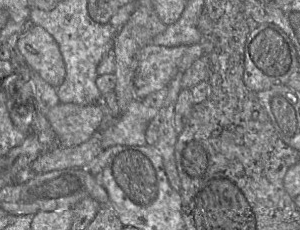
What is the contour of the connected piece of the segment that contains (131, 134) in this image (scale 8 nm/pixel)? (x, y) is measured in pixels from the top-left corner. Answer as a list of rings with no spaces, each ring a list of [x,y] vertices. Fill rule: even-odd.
[[[135,98],[114,124],[100,131],[102,149],[115,145],[145,146],[148,124],[158,110]]]

